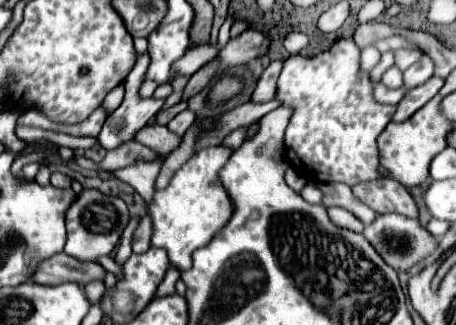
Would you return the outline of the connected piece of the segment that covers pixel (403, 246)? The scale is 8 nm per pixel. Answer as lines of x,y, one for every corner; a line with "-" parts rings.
386,214
386,216
376,216
376,220
372,224
368,224
364,228
364,236
372,242
372,246
376,246
376,250
380,252
380,256
396,270
408,270
410,266
414,266
418,260
422,260
424,256
428,256
434,248
436,248
436,238
432,238
420,224
416,218
406,218
402,214

